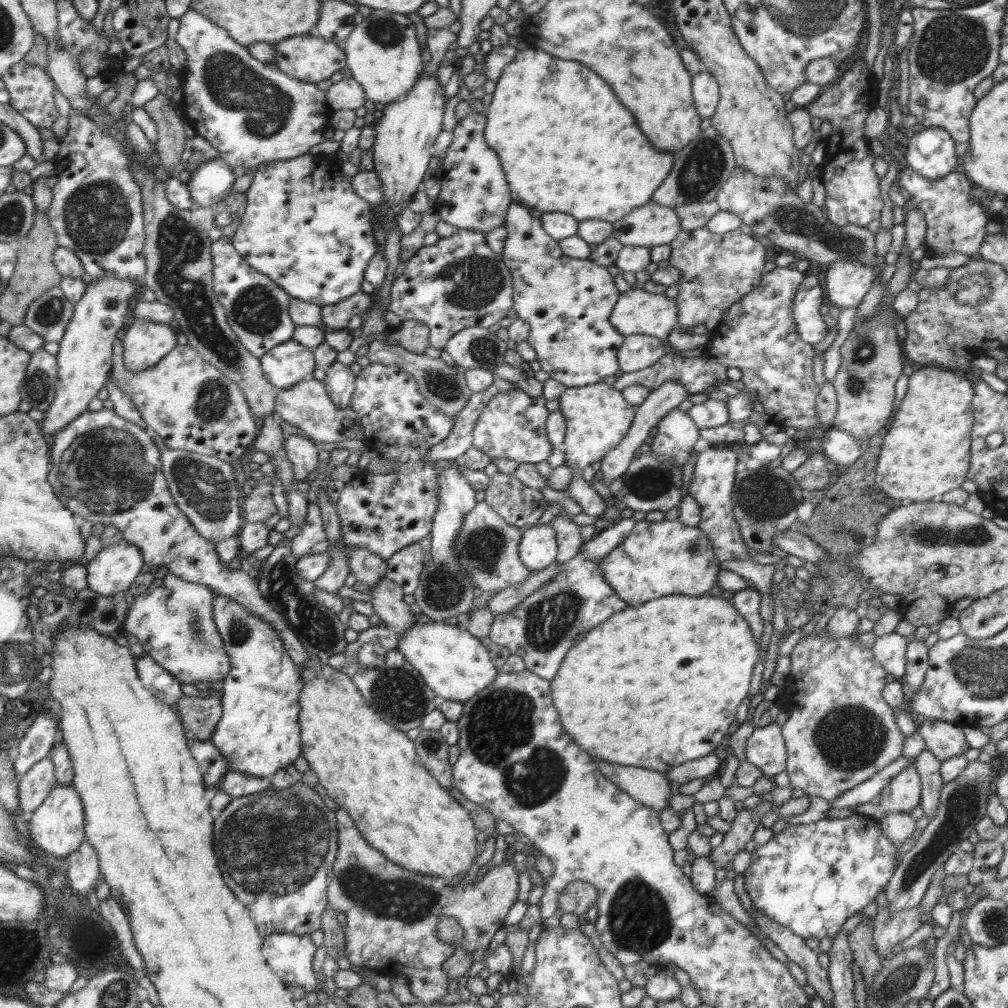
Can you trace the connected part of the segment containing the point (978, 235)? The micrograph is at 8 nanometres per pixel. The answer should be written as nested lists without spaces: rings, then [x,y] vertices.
[[[902,167],[896,183],[910,193],[911,200],[906,201],[907,209],[918,208],[926,215],[928,230],[925,233],[925,242],[930,255],[940,256],[958,251],[970,258],[979,257],[980,245],[987,233],[985,227],[989,212],[980,205],[980,200],[970,197],[970,180],[968,181],[962,170],[958,169],[946,177],[931,180],[923,178],[909,167]]]

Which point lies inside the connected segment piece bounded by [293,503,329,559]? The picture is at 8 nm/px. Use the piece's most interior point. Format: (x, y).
(312, 539)

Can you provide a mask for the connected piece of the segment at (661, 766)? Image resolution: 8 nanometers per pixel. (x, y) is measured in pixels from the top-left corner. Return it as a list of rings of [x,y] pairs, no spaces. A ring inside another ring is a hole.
[[[671,594],[667,597],[649,600],[636,606],[636,608],[628,605],[626,610],[612,614],[612,618],[608,618],[600,626],[592,628],[586,634],[586,638],[573,645],[567,658],[564,658],[559,672],[551,681],[551,696],[554,707],[560,713],[560,721],[562,721],[564,731],[576,740],[576,744],[584,752],[588,752],[592,756],[600,756],[608,762],[636,766],[665,774],[674,766],[707,756],[713,753],[718,746],[726,743],[727,737],[730,735],[728,728],[736,719],[738,706],[749,694],[752,676],[760,659],[760,652],[761,648],[757,644],[753,630],[750,629],[748,622],[742,615],[738,613],[738,609],[734,607],[732,600],[708,594],[700,596]]]

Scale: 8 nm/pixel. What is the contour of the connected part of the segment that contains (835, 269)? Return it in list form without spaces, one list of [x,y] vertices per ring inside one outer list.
[[[840,259],[823,267],[823,270],[826,275],[824,297],[839,308],[858,307],[877,280],[876,271],[858,259]]]

